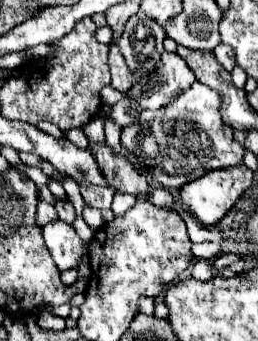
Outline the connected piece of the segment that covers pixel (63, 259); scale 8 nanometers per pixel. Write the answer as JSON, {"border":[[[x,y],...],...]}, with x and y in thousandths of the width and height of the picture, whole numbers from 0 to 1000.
{"border":[[[213,642],[213,648],[190,648],[182,660],[167,660],[159,677],[167,677],[174,713],[236,795],[260,795],[306,771],[322,701],[291,683],[291,672],[267,654]]]}

